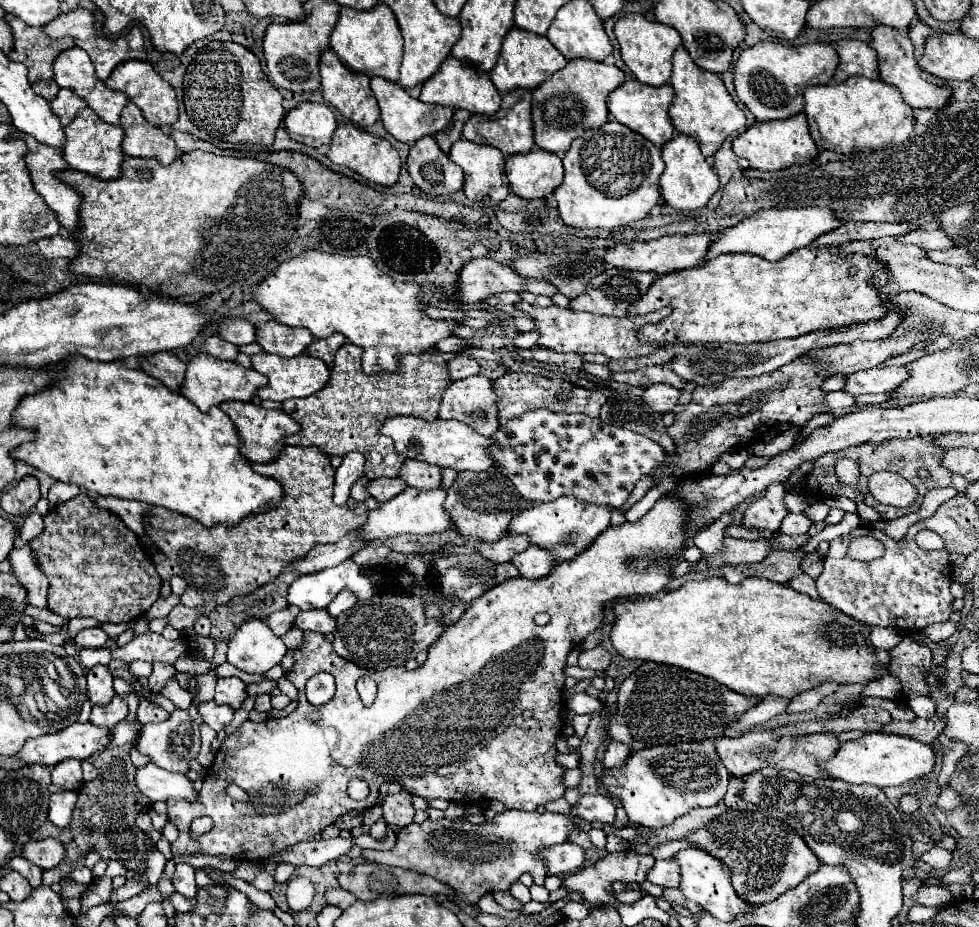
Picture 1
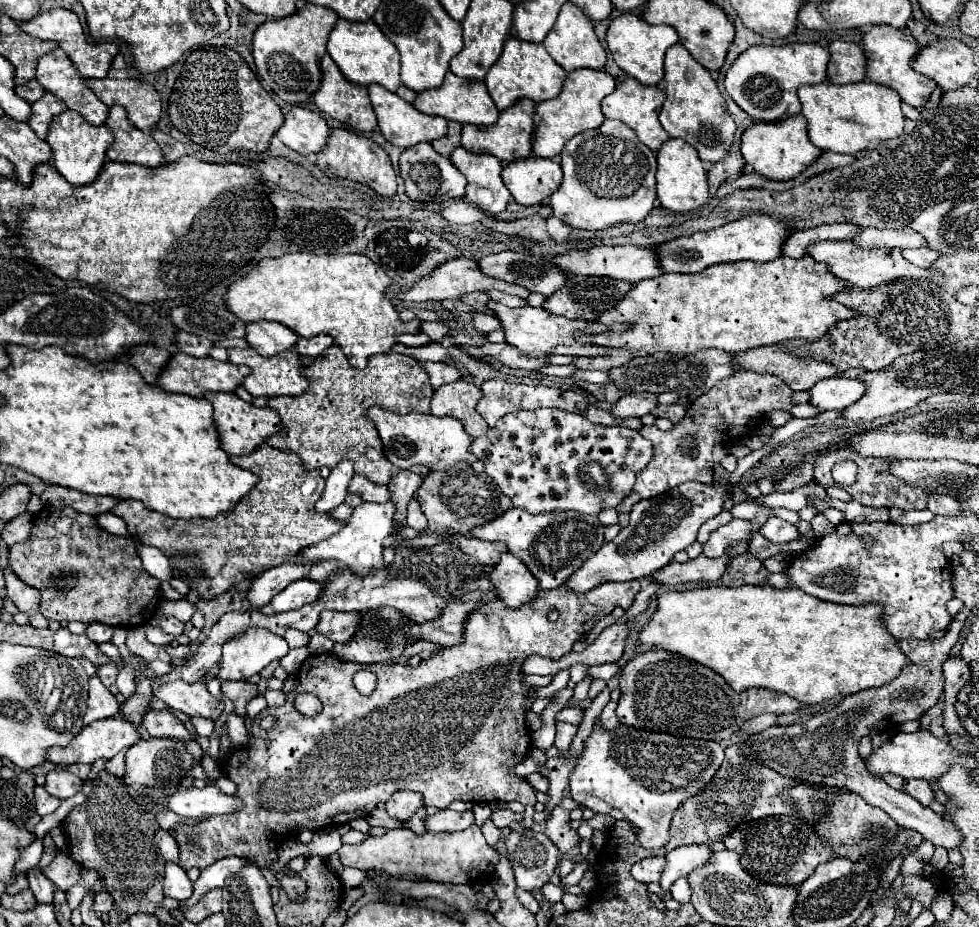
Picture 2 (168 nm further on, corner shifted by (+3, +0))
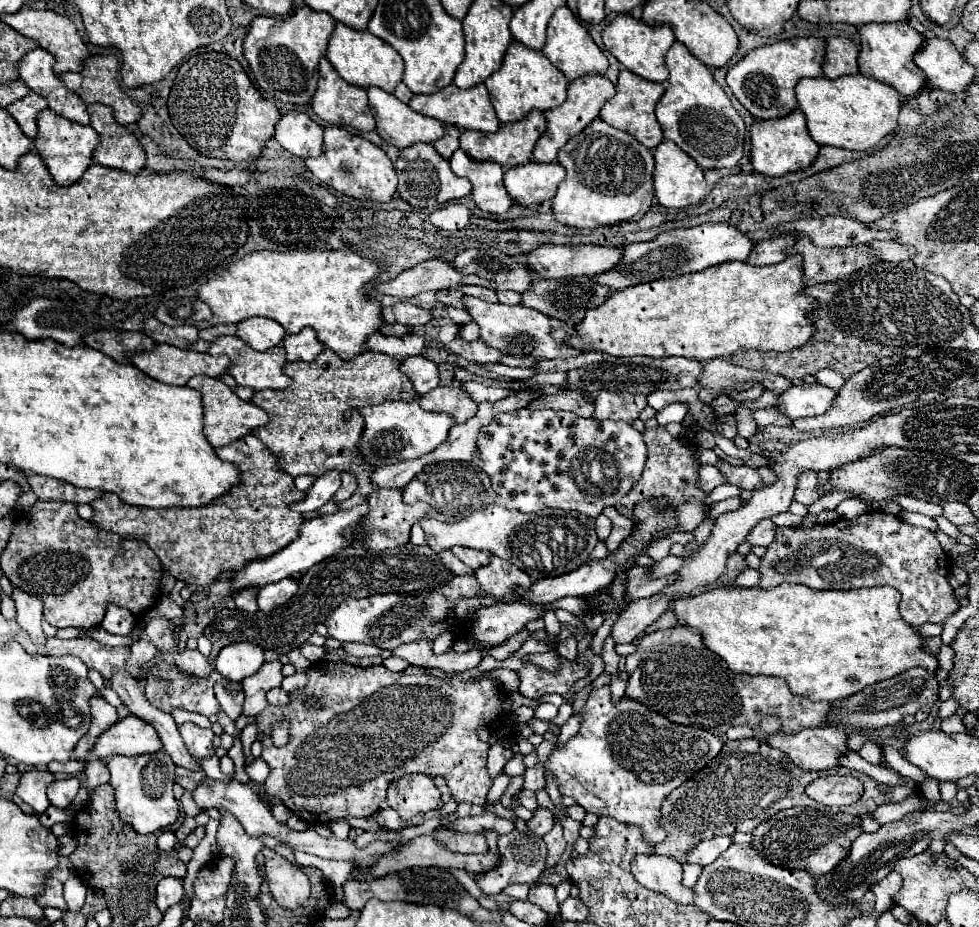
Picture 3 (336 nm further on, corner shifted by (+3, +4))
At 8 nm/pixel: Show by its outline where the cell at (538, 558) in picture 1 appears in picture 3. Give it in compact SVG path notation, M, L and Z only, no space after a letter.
M495 555L489 559L489 565L475 571L475 577L487 595L501 599L501 601L509 601L509 603L519 601L513 595L515 587L531 585L531 579L523 569L519 569L517 565L513 565L505 559L499 559Z

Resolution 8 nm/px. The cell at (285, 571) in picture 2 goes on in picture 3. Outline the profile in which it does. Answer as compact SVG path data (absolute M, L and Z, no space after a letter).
M243 589L241 593L237 593L233 597L233 603L239 611L247 611L247 613L255 613L257 611L257 591L259 589Z

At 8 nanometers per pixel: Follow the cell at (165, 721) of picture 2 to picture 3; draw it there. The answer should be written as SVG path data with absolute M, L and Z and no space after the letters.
M185 723L179 727L179 733L189 749L189 753L203 761L207 757L215 755L215 747L213 747L213 731L211 729L201 729L195 723Z

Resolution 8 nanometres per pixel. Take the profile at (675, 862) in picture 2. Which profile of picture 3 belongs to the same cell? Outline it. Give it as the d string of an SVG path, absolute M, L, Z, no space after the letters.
M721 835L721 837L713 837L713 839L707 839L707 841L701 841L701 845L697 845L693 851L687 853L687 863L709 865L721 853L725 853L731 843L733 843L733 837L729 837L729 835Z

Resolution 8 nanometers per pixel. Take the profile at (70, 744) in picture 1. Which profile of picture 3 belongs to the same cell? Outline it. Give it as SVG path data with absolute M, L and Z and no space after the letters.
M127 715L107 729L95 743L93 757L111 757L111 755L145 755L161 751L161 739L157 731L147 721L141 721L135 715Z

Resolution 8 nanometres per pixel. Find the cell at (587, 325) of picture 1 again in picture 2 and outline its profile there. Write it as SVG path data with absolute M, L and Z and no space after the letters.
M491 301L487 307L501 319L507 343L519 347L521 351L549 353L549 355L585 355L585 357L607 353L607 347L603 347L603 345L593 345L593 343L583 345L583 343L579 343L577 335L579 333L589 333L591 323L587 323L587 321L573 321L573 319L557 317L557 315L545 311L543 307L511 309L511 307L505 307L505 305L495 303L495 301Z

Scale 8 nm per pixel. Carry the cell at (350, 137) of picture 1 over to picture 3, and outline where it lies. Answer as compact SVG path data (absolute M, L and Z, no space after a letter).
M327 127L323 153L317 159L305 159L305 165L323 185L353 199L385 203L395 195L397 175L387 153L371 141L345 131L343 127Z

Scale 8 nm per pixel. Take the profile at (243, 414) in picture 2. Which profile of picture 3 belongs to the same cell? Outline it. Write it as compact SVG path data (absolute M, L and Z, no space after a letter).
M197 375L197 377L189 379L187 385L201 393L201 401L203 401L203 433L205 433L205 437L209 439L209 443L215 449L223 447L223 445L229 445L229 443L249 435L253 429L269 423L269 417L261 407L255 407L255 405L239 399L219 379L213 379L213 377L207 377L207 375Z

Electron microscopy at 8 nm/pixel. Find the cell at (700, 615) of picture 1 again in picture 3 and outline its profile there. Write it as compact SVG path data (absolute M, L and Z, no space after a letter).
M781 583L769 591L759 587L717 587L695 597L677 599L673 609L679 623L701 631L705 645L725 659L733 673L781 677L795 695L809 697L811 701L837 701L913 667L923 667L929 673L939 669L937 655L923 649L925 639L919 631L905 625L899 613L899 601L901 595L893 587L815 591L805 585Z

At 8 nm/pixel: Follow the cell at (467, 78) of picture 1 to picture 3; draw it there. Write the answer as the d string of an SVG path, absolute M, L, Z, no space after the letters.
M447 85L445 89L441 89L439 93L433 95L413 95L413 99L409 101L409 107L421 115L439 119L441 123L451 123L459 129L473 129L473 131L481 131L481 133L497 133L499 129L499 119L493 111L493 105L489 101L489 93L487 87L475 85L471 89L459 89L457 85Z

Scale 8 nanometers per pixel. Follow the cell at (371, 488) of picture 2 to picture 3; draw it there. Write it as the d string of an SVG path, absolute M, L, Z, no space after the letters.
M341 473L341 481L343 481L341 489L333 495L335 503L341 503L343 499L349 499L355 493L355 489L357 489L357 481L355 481L355 477L351 473Z

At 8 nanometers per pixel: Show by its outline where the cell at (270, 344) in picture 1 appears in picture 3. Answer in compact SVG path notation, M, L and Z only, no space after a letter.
M251 317L237 323L237 337L257 351L267 351L283 341L285 329L277 325L273 319Z

